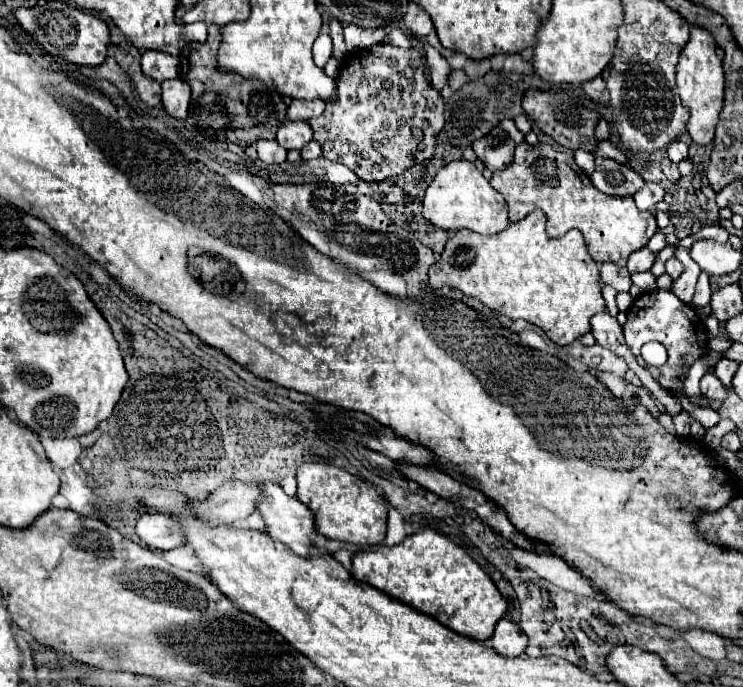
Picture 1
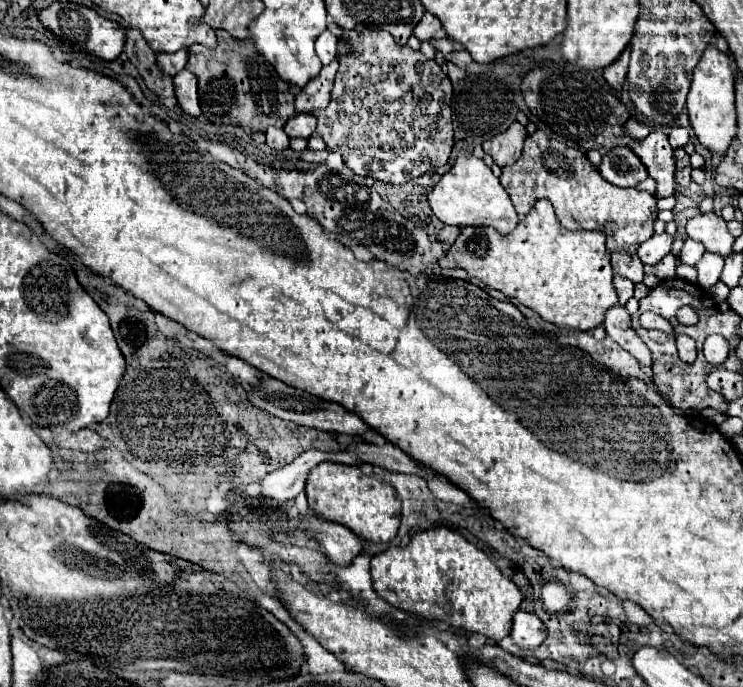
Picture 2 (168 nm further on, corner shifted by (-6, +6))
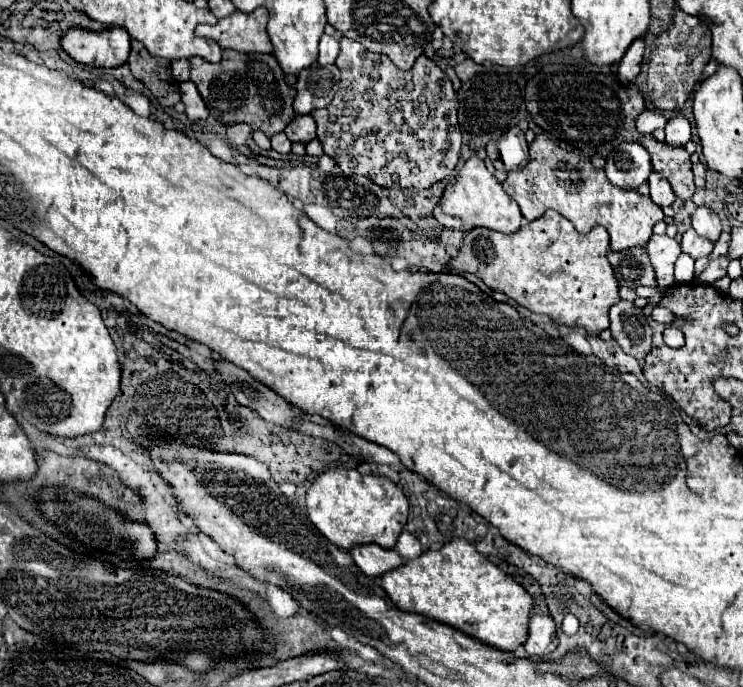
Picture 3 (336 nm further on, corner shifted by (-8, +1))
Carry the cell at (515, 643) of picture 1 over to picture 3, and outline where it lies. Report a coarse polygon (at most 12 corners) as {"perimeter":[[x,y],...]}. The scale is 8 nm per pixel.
{"perimeter":[[548,614],[532,616],[526,656],[556,648],[556,626]]}

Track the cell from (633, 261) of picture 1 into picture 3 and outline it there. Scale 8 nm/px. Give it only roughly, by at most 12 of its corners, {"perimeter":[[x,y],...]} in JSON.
{"perimeter":[[666,234],[646,244],[658,288],[672,286],[680,244]]}

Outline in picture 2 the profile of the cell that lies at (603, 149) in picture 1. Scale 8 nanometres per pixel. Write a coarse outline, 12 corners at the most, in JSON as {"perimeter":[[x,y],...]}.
{"perimeter":[[664,131],[630,145],[656,181],[654,197],[674,195],[674,157]]}

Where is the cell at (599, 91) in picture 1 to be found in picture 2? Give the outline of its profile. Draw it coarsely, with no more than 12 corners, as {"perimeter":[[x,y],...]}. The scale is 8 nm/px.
{"perimeter":[[632,47],[604,69],[606,81],[622,89]]}

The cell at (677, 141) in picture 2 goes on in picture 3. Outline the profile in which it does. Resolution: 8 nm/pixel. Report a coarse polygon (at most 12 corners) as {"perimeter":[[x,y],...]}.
{"perimeter":[[678,114],[666,124],[666,142],[684,146],[690,124]]}

